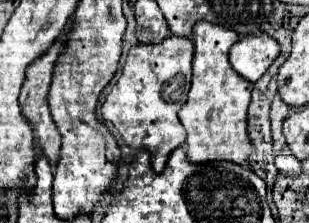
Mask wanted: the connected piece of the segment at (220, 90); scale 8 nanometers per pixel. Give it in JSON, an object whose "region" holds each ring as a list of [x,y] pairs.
{"region":[[[200,20],[194,26],[194,76],[188,92],[186,104],[180,108],[178,116],[188,132],[186,154],[192,164],[202,164],[210,160],[228,160],[240,166],[248,164],[248,158],[254,154],[254,144],[248,136],[248,104],[252,84],[236,74],[228,62],[228,50],[238,40],[238,34]]]}

